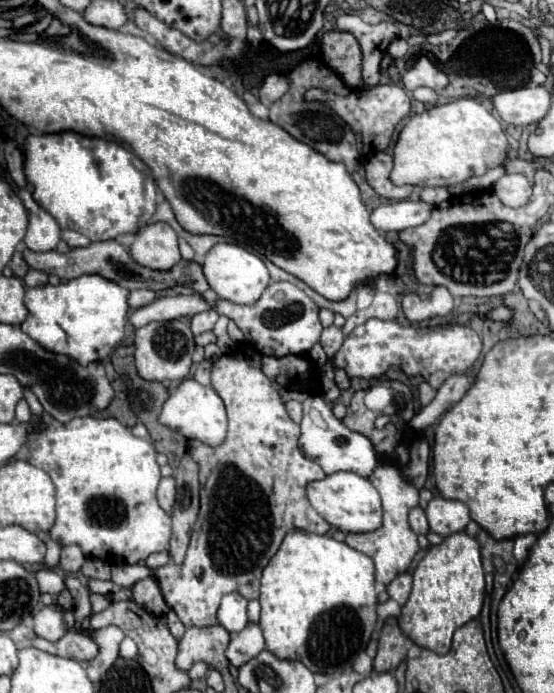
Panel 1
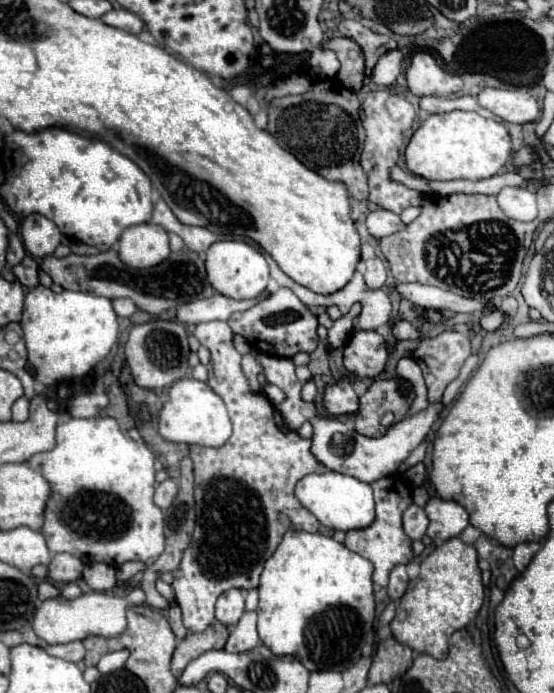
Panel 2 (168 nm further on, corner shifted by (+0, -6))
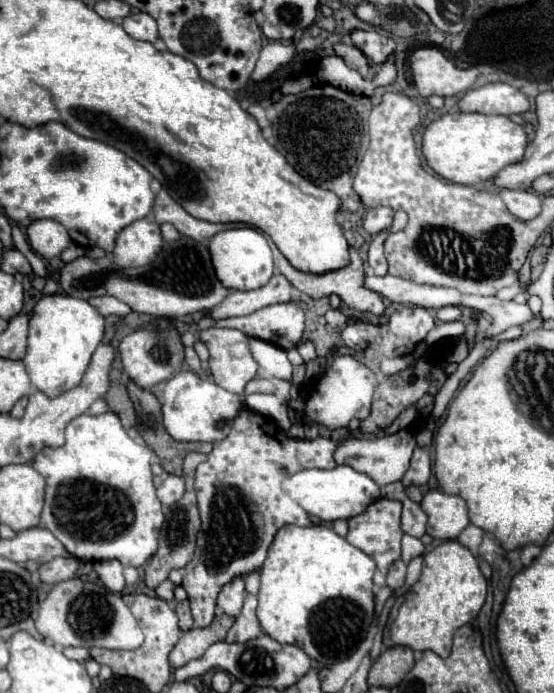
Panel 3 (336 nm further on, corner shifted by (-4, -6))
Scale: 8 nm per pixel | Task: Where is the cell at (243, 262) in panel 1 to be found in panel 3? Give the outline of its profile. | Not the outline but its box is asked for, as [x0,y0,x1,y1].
[210,227,274,289]

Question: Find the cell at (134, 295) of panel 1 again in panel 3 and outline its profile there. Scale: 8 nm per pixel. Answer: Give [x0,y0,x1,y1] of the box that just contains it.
[88,295,132,317]

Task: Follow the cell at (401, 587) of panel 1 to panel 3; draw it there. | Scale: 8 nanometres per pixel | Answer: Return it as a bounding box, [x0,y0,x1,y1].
[388,559,406,589]

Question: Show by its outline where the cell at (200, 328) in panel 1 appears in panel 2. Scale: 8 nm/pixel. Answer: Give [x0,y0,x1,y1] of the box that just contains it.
[172,321,324,633]

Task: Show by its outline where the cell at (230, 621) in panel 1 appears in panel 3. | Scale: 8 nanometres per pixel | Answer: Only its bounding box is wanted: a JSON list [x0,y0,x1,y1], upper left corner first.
[218,577,246,617]

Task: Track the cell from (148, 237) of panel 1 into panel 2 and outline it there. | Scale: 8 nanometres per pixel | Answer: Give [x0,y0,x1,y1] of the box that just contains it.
[118,223,170,269]

